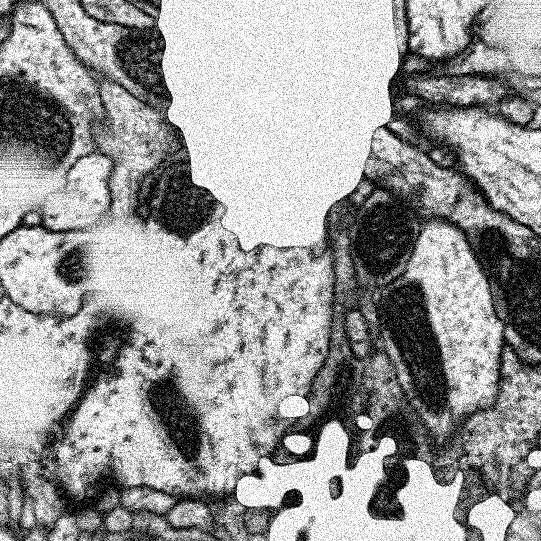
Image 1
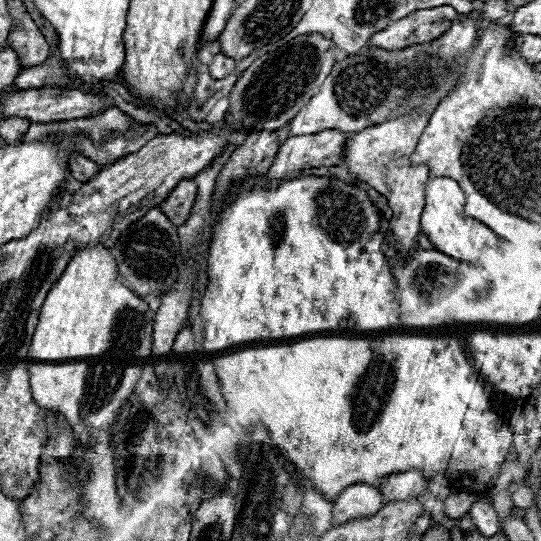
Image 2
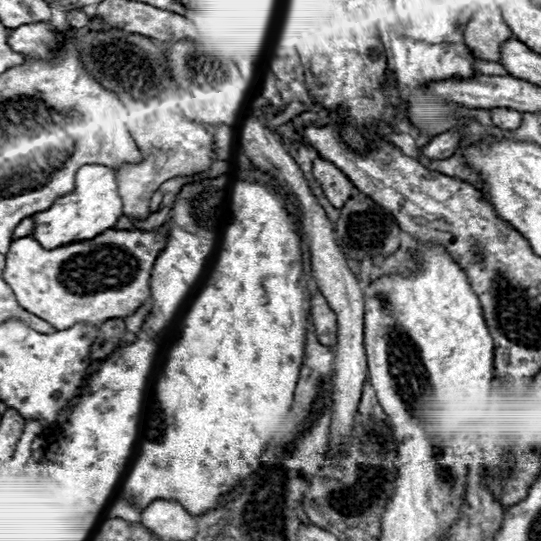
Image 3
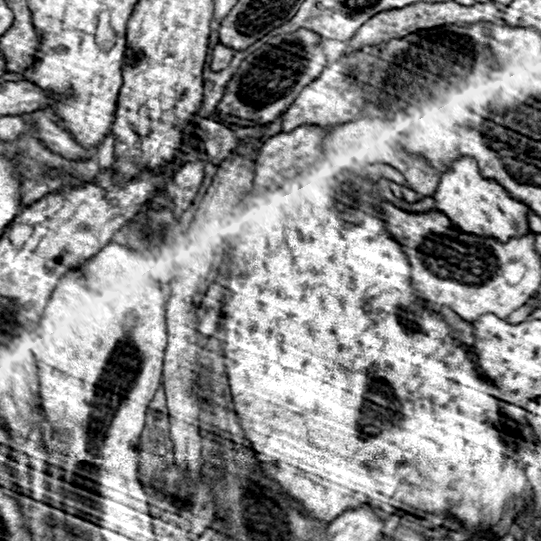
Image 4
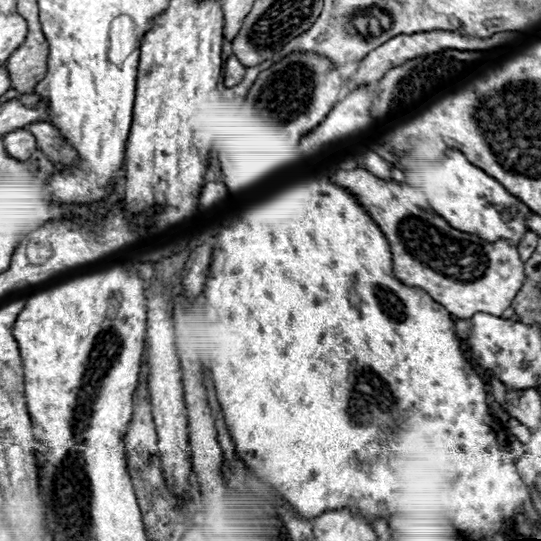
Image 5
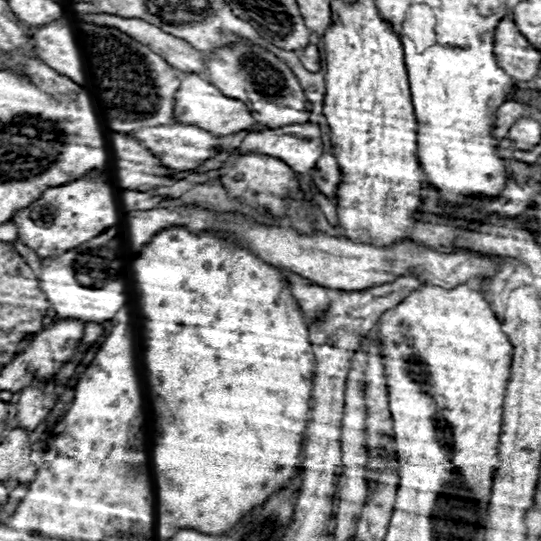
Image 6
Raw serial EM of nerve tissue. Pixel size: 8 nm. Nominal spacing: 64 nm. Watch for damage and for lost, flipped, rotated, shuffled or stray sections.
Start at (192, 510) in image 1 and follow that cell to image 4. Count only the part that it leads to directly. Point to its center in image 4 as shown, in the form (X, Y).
(357, 532)

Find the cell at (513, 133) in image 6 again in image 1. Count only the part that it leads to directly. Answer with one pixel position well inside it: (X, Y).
(514, 109)

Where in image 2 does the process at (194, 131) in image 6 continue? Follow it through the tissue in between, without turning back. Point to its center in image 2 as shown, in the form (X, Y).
(379, 156)

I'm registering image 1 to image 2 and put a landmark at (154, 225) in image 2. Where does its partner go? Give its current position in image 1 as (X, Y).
(378, 207)

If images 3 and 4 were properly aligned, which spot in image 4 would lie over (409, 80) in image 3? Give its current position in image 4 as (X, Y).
(102, 86)

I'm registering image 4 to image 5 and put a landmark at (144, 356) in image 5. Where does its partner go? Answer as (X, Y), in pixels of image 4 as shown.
(161, 376)

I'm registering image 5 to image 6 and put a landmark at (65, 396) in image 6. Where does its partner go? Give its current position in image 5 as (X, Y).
(492, 392)

